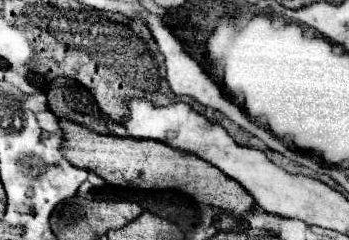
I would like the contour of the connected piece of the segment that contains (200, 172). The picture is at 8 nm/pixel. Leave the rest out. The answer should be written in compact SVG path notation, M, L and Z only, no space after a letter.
M65 118L61 120L61 128L65 134L65 144L63 144L65 156L71 162L75 162L75 166L99 174L111 186L139 188L139 190L167 190L167 188L181 190L193 196L197 202L219 208L237 218L251 212L257 206L255 198L247 194L247 190L239 186L237 180L225 176L219 168L201 160L195 154L175 150L157 140L137 140L131 136L121 138L113 134L97 134Z

